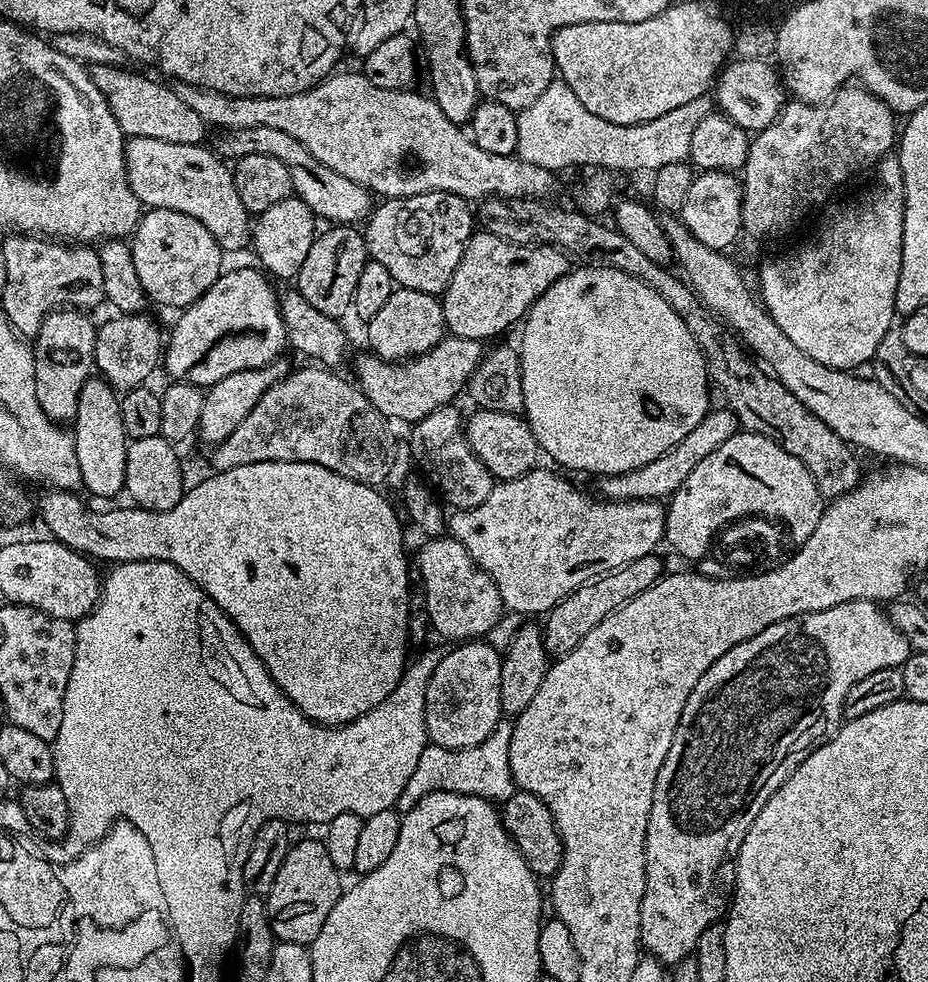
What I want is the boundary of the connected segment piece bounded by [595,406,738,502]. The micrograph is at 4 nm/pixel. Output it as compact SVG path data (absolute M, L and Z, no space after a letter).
M712 408L702 418L702 422L698 422L698 426L694 426L694 430L690 430L690 434L682 438L682 442L678 442L678 446L670 446L666 454L658 454L658 458L654 458L654 462L646 462L646 466L638 466L634 470L626 470L613 476L599 477L595 481L595 491L606 500L667 501L676 493L678 486L686 482L686 474L690 474L690 470L694 470L694 466L698 466L698 462L702 462L702 458L706 458L710 450L718 450L718 446L722 446L722 442L726 442L726 438L733 436L736 431L736 415L731 408Z

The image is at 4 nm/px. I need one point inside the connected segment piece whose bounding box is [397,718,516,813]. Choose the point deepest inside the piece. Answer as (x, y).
(483, 771)

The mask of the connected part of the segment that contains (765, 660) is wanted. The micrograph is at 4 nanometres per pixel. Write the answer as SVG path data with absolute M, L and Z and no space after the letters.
M851 600L850 602L842 602L838 606L830 606L830 610L811 612L810 614L798 614L794 618L786 618L782 622L774 622L774 626L766 626L766 630L754 634L754 638L746 638L746 642L738 642L738 646L734 646L734 650L726 650L726 654L722 654L722 658L718 658L718 662L714 662L714 666L710 666L710 670L706 670L706 674L702 674L702 678L698 678L698 686L694 686L690 698L686 698L686 706L682 710L682 718L678 718L678 730L674 730L674 742L670 742L670 754L666 754L666 762L662 762L662 770L658 770L658 782L654 790L654 802L650 806L650 822L646 826L646 890L642 894L642 910L640 911L640 943L647 955L656 957L665 966L671 966L678 963L682 958L695 953L698 938L702 938L702 930L706 930L706 926L717 923L725 915L726 909L732 899L732 889L736 886L736 859L738 858L738 850L742 846L742 838L746 838L746 830L750 830L754 818L758 818L758 810L762 810L762 806L766 806L770 794L774 794L774 790L778 790L778 786L782 786L782 782L786 782L786 778L790 778L790 774L794 774L796 767L811 754L813 748L817 748L817 746L828 739L830 730L840 727L846 694L850 694L850 686L854 686L854 682L862 682L862 678L874 674L874 670L899 668L900 665L906 662L906 658L909 655L910 649L906 638L902 634L902 630L898 630L894 626L894 622L890 622L887 611L877 601Z

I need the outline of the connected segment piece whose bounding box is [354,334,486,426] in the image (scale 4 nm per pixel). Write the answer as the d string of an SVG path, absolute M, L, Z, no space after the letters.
M445 335L430 350L408 360L383 360L380 356L365 354L356 360L355 383L360 392L389 421L405 420L408 426L426 418L439 408L447 408L456 395L463 393L474 370L483 360L486 348L481 341Z

